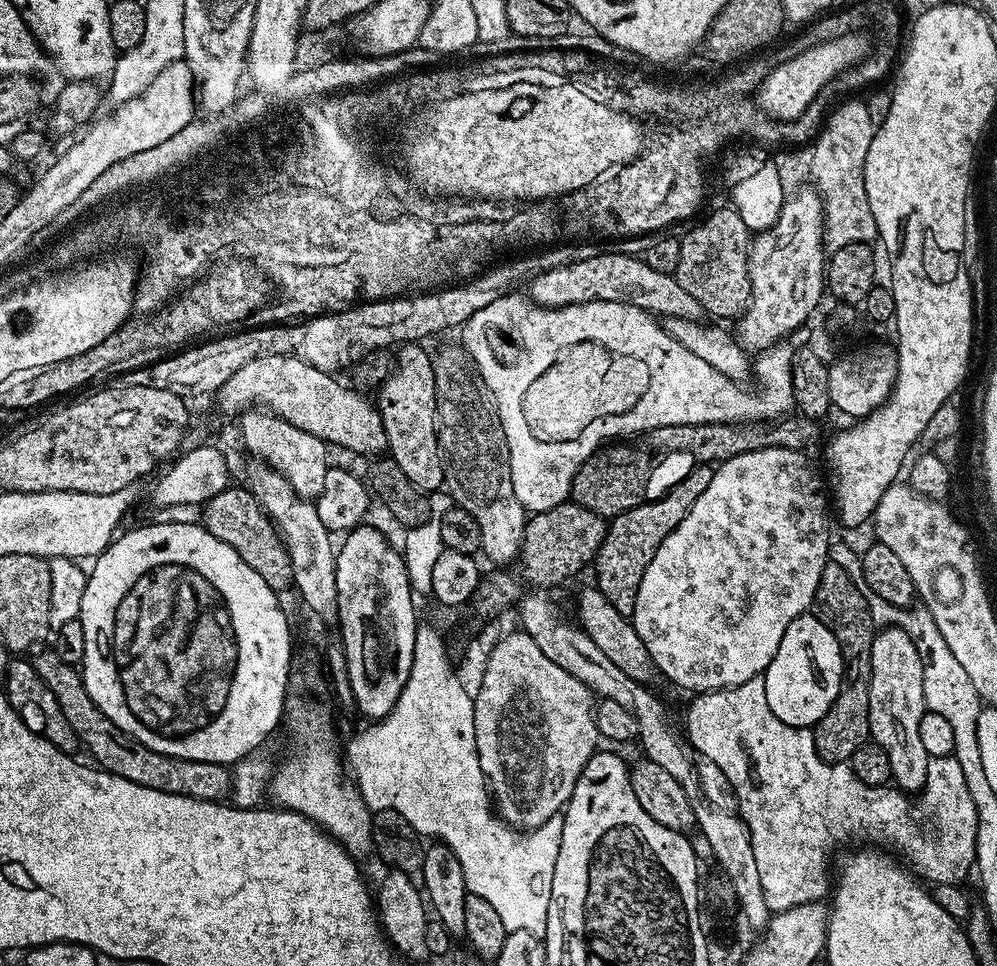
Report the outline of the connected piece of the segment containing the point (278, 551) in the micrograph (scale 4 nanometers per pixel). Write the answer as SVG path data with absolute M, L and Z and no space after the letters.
M229 486L210 498L202 508L202 527L214 534L214 538L233 548L238 558L242 558L242 562L246 562L250 570L255 570L265 580L266 586L270 586L276 593L283 593L283 588L292 584L290 558L280 540L280 533L247 487Z

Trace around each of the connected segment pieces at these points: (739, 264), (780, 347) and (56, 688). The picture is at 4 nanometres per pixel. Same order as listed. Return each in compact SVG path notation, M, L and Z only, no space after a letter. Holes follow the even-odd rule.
M731 206L716 208L701 224L695 224L685 236L679 237L676 281L690 298L698 298L709 317L739 317L747 309L752 296L752 279L748 273L750 230Z
M505 294L499 296L490 306L482 306L478 314L474 314L468 321L462 325L464 340L462 347L470 354L470 358L476 364L478 374L486 382L490 394L494 394L498 414L502 422L502 430L506 434L508 443L508 453L510 454L510 478L514 486L514 494L518 502L529 512L534 512L534 486L536 486L536 512L550 510L554 506L565 503L571 497L572 483L578 474L578 470L587 460L603 445L605 442L615 441L617 438L631 438L641 432L649 432L652 428L661 428L662 426L682 426L683 424L743 424L745 422L771 422L779 420L785 414L793 411L792 402L792 354L793 345L788 342L775 344L772 349L765 351L759 357L760 360L760 380L764 383L764 392L743 392L741 385L737 381L726 378L710 362L705 362L703 358L698 358L698 354L686 350L682 342L678 342L667 332L661 323L647 312L644 312L638 306L630 306L626 302L582 302L581 304L571 304L561 308L541 308L529 302L523 296L517 294ZM536 384L536 428L528 420L528 396L534 390Z
M54 650L39 652L35 653L34 663L42 682L46 682L54 698L58 698L58 706L66 722L70 722L70 730L74 730L74 734L79 738L83 751L88 751L97 760L93 761L103 771L118 778L126 778L126 782L138 782L138 786L146 786L150 790L162 790L166 794L182 794L186 798L217 802L229 799L232 774L225 765L163 756L150 750L142 742L133 740L121 728L114 726L114 722L110 722L110 718L106 718L102 710L98 710L94 698L90 698L86 690L79 667L62 662L62 658L58 658Z

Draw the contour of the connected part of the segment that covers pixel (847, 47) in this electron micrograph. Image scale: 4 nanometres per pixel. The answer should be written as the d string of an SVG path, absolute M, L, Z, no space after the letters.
M845 34L836 36L833 40L823 40L813 48L797 51L797 56L784 60L773 67L764 77L758 88L760 96L759 111L774 120L796 120L814 102L814 98L825 91L824 87L832 79L859 65L869 55L870 40L860 36L864 34Z

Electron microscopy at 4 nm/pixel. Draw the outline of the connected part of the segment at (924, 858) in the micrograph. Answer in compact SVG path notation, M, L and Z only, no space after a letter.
M755 676L750 682L742 682L733 688L701 692L693 695L691 700L687 743L714 762L730 782L740 816L752 835L758 882L769 913L823 901L830 892L828 855L832 847L842 843L847 836L873 840L876 846L887 846L917 879L932 886L960 884L968 874L971 875L977 852L977 807L971 801L966 776L955 756L929 757L927 782L911 804L908 801L911 799L895 786L866 786L866 782L858 782L847 763L827 764L816 753L812 728L786 726L786 722L774 718L774 710L770 710L770 702L766 702L763 676Z

